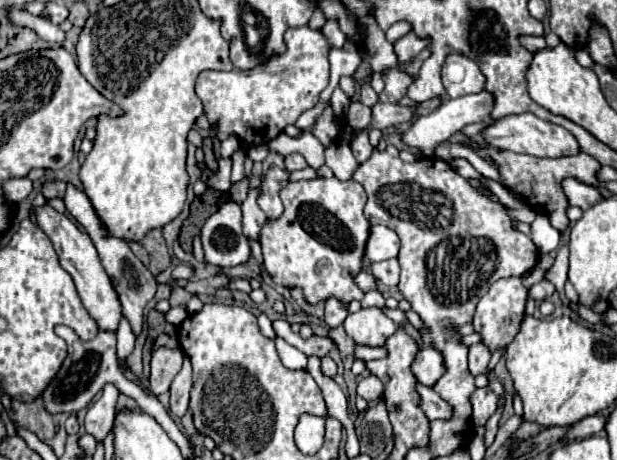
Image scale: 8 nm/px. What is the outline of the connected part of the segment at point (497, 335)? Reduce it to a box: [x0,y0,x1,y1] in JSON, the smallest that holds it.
[474,277,526,351]

